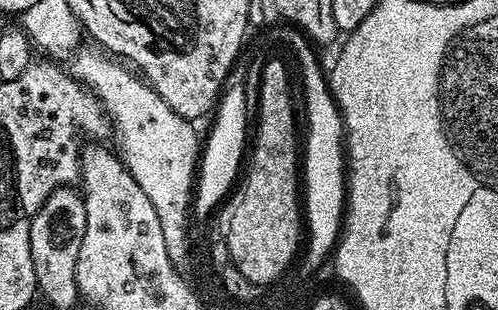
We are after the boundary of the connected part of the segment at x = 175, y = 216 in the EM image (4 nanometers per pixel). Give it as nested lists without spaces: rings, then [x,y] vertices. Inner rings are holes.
[[[86,46],[80,47],[73,57],[74,71],[83,72],[79,73],[83,83],[103,104],[113,125],[114,135],[119,135],[117,146],[123,163],[133,174],[137,186],[145,190],[149,202],[153,202],[157,218],[161,218],[165,250],[171,260],[178,259],[183,256],[182,222],[189,218],[193,193],[191,179],[195,176],[195,159],[199,160],[201,156],[201,136],[199,138],[195,133],[196,125],[173,111],[146,79],[122,68],[118,59],[102,55],[90,52]]]

